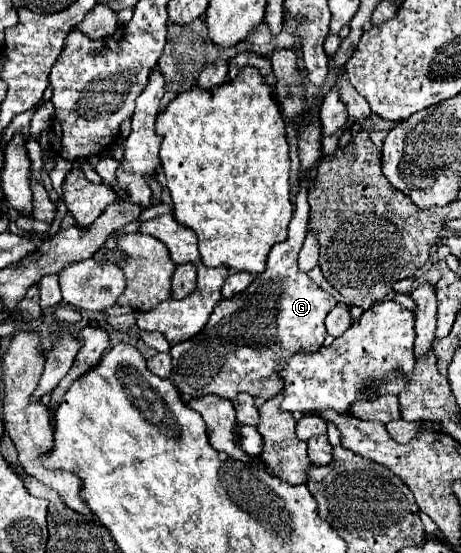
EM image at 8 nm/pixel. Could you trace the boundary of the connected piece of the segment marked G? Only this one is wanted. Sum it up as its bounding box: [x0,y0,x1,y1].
[171,166,337,400]

